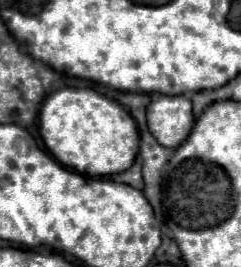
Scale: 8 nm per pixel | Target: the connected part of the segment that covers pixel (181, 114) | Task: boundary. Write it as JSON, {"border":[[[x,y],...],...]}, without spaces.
{"border":[[[154,94],[146,108],[152,136],[166,148],[178,148],[194,126],[192,102],[186,96]]]}

